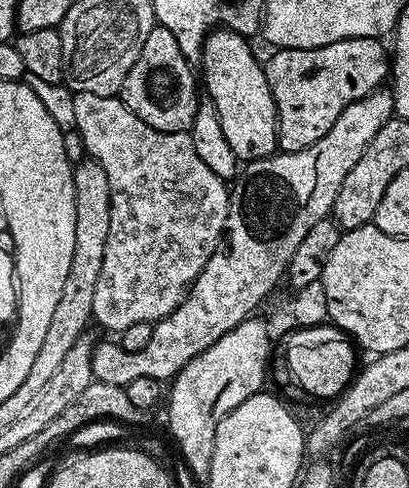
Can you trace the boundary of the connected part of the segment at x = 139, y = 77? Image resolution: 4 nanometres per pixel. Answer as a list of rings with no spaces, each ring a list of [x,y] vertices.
[[[156,24],[148,32],[148,40],[144,40],[144,48],[140,48],[140,56],[136,56],[136,64],[132,64],[124,80],[120,97],[133,114],[152,128],[173,134],[189,131],[198,111],[200,82],[195,67],[180,52],[180,44],[176,44],[176,36],[168,28]]]

